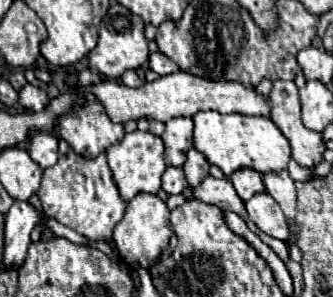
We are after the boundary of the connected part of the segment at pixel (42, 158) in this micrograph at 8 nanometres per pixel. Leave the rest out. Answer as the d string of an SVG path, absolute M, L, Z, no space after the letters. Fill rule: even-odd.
M36 133L30 137L28 153L42 169L54 167L58 161L58 139L52 133Z

